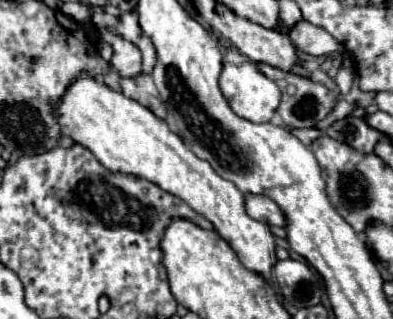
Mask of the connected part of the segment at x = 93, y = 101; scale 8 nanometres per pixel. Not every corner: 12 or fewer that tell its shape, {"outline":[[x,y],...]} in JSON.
{"outline":[[81,75],[63,135],[213,223],[269,279],[275,239],[245,195],[147,107]]}

